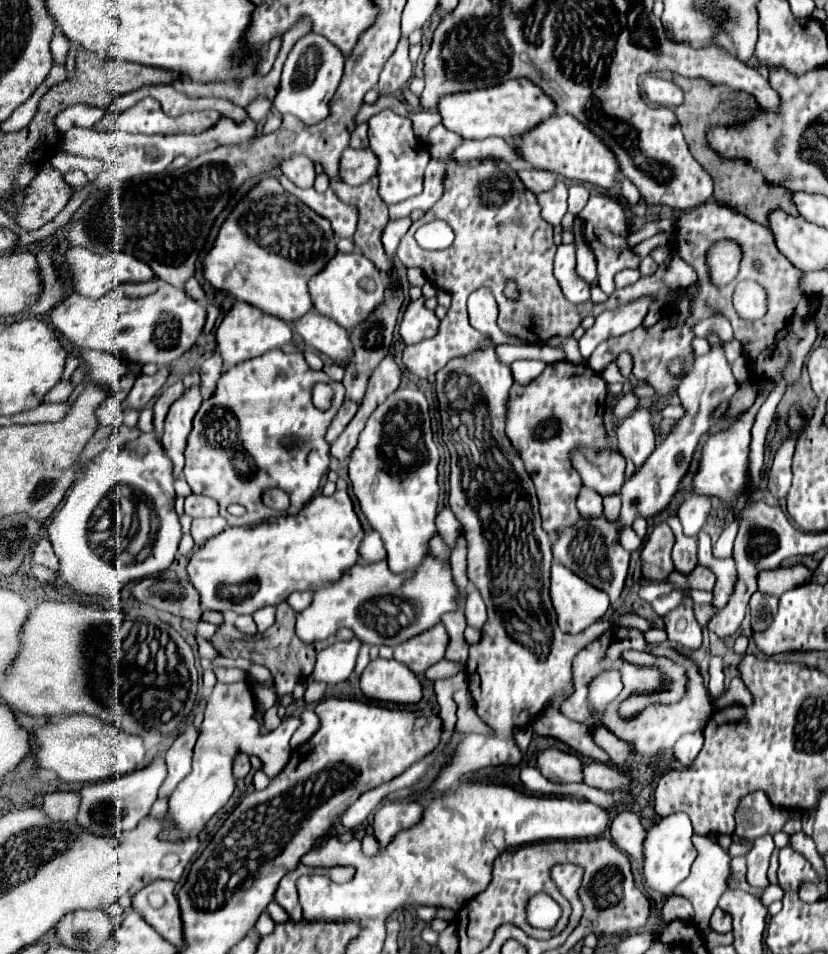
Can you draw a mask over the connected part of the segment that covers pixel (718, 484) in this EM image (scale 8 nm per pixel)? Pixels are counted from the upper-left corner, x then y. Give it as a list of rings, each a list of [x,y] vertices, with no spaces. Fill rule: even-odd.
[[[753,407],[737,421],[733,421],[733,425],[721,433],[715,433],[707,439],[705,447],[703,447],[703,459],[701,459],[701,469],[695,475],[693,481],[693,493],[695,495],[715,495],[719,499],[731,501],[733,497],[737,497],[739,491],[743,491],[745,483],[747,483],[747,455],[749,455],[749,431],[753,427],[757,411],[753,411]]]

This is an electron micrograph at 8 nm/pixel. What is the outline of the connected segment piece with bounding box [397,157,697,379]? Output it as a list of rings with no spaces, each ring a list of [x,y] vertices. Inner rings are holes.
[[[491,157],[473,159],[469,163],[449,161],[443,187],[445,191],[441,199],[423,215],[423,219],[411,225],[397,249],[397,257],[405,267],[423,269],[425,277],[437,289],[443,289],[453,297],[449,313],[439,325],[439,333],[433,339],[405,347],[403,351],[405,367],[411,369],[417,377],[427,379],[429,375],[435,375],[443,365],[447,365],[449,359],[467,355],[477,349],[486,349],[493,343],[489,335],[475,331],[467,317],[467,299],[473,289],[483,285],[491,289],[497,299],[497,325],[507,335],[527,345],[543,345],[555,337],[571,337],[585,315],[599,315],[601,309],[617,307],[625,299],[635,299],[639,295],[663,295],[663,291],[669,291],[671,287],[691,287],[697,283],[695,269],[679,255],[671,253],[653,275],[641,277],[635,285],[625,289],[617,289],[605,303],[573,305],[563,297],[557,279],[553,277],[553,257],[557,251],[557,245],[553,243],[553,227],[541,217],[541,207],[535,193],[523,185],[507,161]],[[435,219],[449,223],[449,227],[455,231],[455,241],[443,251],[425,251],[417,245],[413,235],[421,225]],[[509,277],[517,281],[521,291],[517,303],[511,303],[503,297],[503,281]],[[507,307],[515,307],[513,313],[509,313]]]

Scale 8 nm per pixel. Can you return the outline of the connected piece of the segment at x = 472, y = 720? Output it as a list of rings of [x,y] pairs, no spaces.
[[[455,691],[453,693],[453,699],[457,703],[457,725],[455,729],[459,733],[467,733],[467,731],[479,731],[479,733],[491,733],[481,721],[479,717],[475,715],[475,707],[473,707],[473,699],[471,695],[465,691],[465,693],[459,693]]]

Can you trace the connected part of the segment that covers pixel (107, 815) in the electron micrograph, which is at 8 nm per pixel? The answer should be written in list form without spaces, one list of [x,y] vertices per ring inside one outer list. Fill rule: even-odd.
[[[153,759],[147,767],[131,771],[129,775],[119,775],[107,781],[97,781],[85,785],[81,793],[81,807],[77,815],[77,823],[81,827],[87,827],[87,831],[95,831],[95,835],[115,835],[119,829],[127,831],[133,829],[139,819],[143,819],[149,811],[151,805],[157,799],[159,787],[163,785],[167,777],[167,767],[163,759]]]

